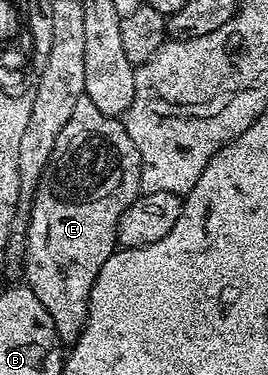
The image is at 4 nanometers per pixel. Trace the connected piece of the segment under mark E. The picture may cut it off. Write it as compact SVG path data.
M86 98L77 101L77 105L73 108L73 114L69 116L69 121L65 121L65 129L61 129L61 133L53 145L51 160L43 170L43 180L39 183L38 190L35 191L35 198L31 200L31 220L27 223L27 257L25 260L26 286L31 287L37 301L41 301L41 305L45 305L45 313L49 313L49 317L53 317L55 332L59 335L59 342L64 345L73 345L83 331L87 320L87 306L89 305L89 293L93 289L93 281L97 281L97 273L101 273L101 265L105 265L105 261L109 261L111 254L117 250L117 225L121 221L121 213L125 213L125 209L129 209L129 205L133 205L133 201L141 194L142 168L143 162L137 153L137 145L133 145L133 137L129 137L126 126L116 116L101 113L101 109L97 109L97 105L93 105L93 101Z

